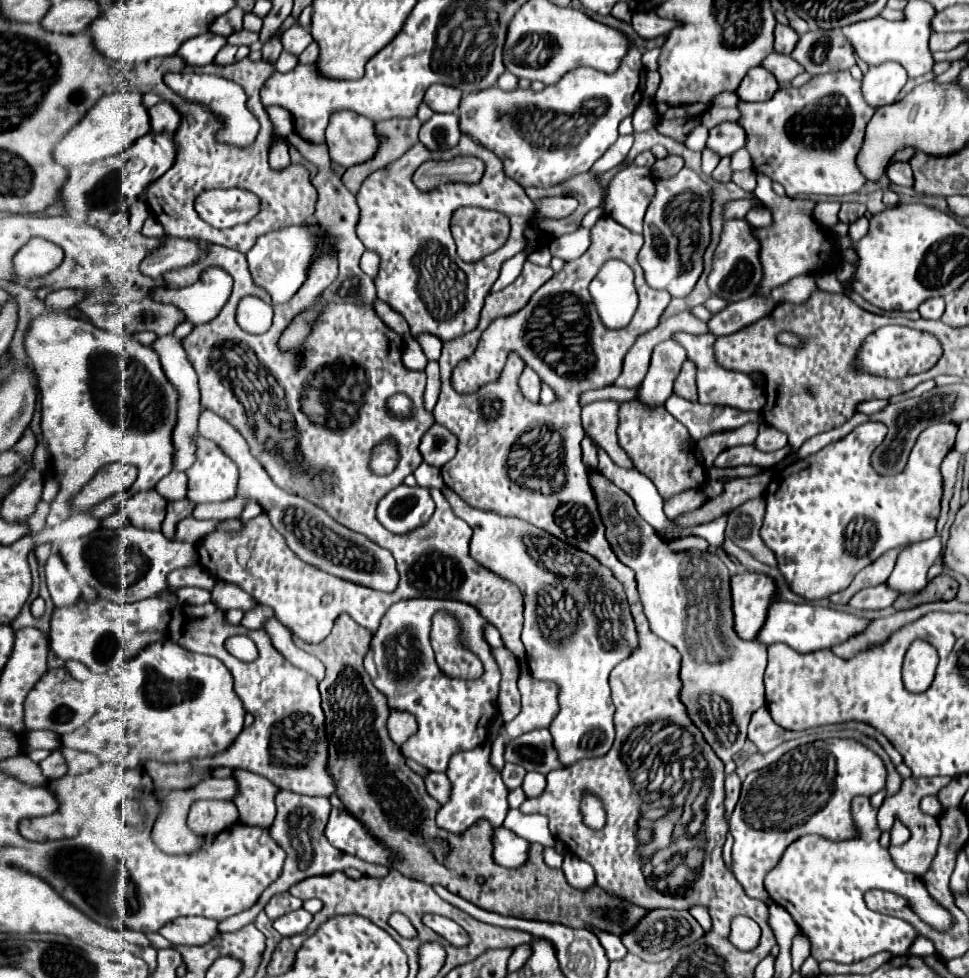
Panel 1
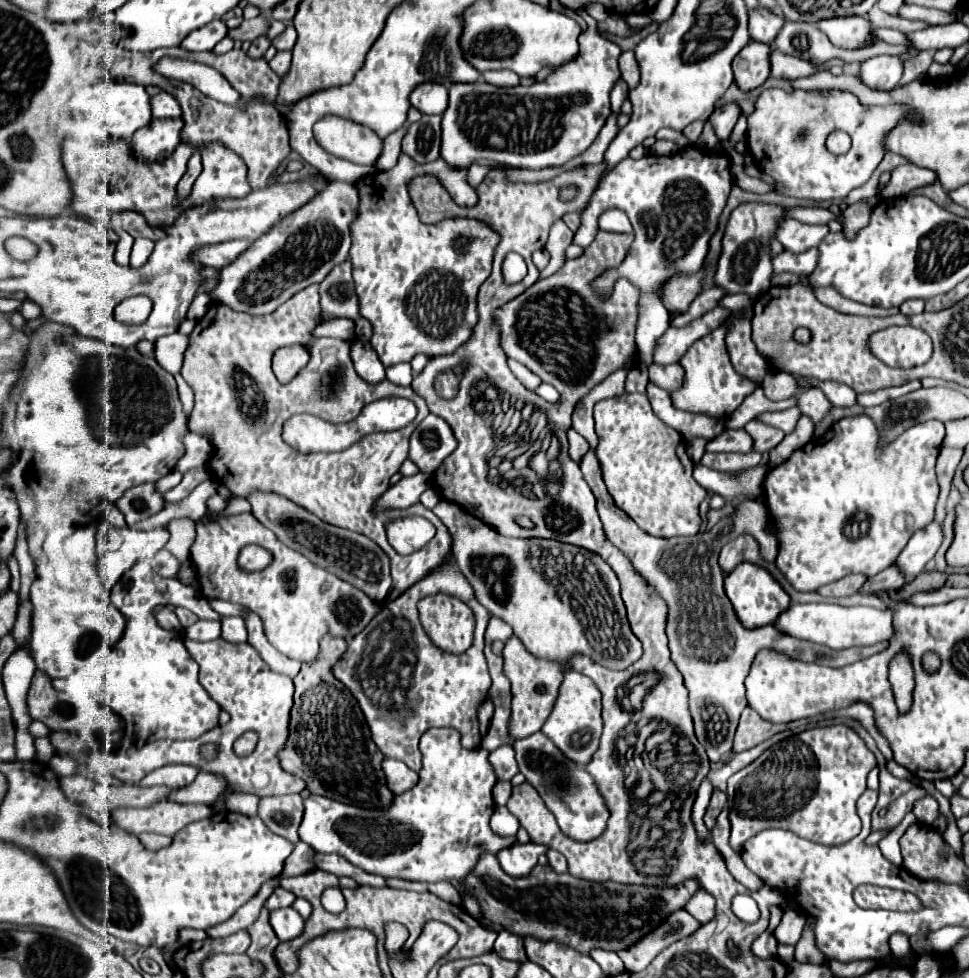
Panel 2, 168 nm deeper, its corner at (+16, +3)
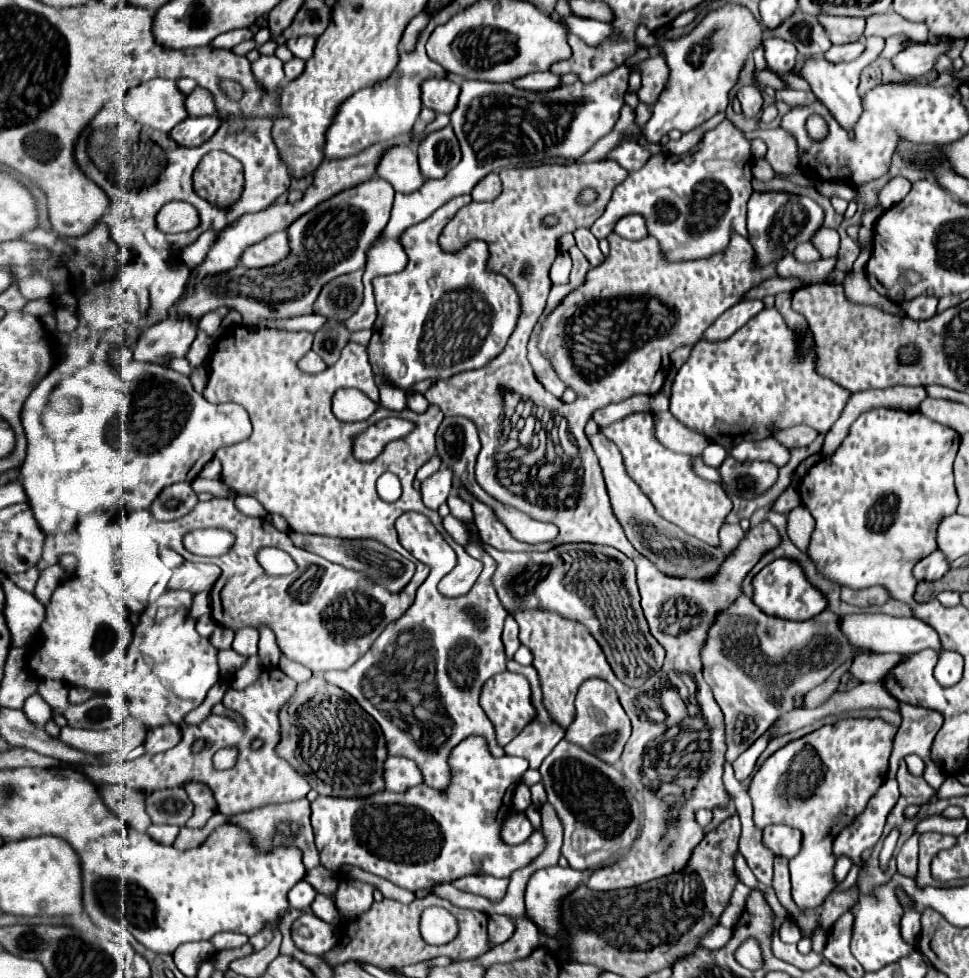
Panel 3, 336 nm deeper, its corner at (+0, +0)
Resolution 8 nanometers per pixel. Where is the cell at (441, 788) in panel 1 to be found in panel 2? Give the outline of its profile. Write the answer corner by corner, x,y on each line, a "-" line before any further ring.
392,758
384,760
384,774
388,776
388,788
394,794
402,794
418,782
418,774
414,770
410,770
404,762

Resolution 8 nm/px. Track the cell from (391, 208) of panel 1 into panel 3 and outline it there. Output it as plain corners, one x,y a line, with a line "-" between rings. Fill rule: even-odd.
470,194
450,199
450,201
444,203
440,209
436,209
428,219
424,219
424,221
420,221
420,223
408,227
408,229
402,233
402,237
400,237
400,243
402,243
402,247
404,247
404,251
406,251
406,255
408,255
408,265
406,265
406,269
400,271
400,273
394,273
394,275
380,275
380,277
374,277
374,279
372,279
374,297
376,297
376,309
378,309
378,319
376,319
376,323
374,323
372,339
370,339
370,345
368,345
370,363
372,363
374,373
386,377
388,381
392,381
394,385
398,385
398,387
404,389
404,391
408,391
414,383
418,383
418,381
422,381
422,379
428,379
428,377
430,377
430,379
448,379
448,377
452,377
452,375
456,375
456,373
484,367
490,359
494,359
494,357
504,349
508,337
512,335
512,329
516,327
516,317
518,317
518,313
520,313
518,295
516,295
516,291
514,291
514,285
512,285
504,275
494,273
494,271
488,269
490,251
488,251
486,241
470,241
466,247
462,247
460,251
454,251
454,253
446,253
446,251
440,247
440,243
438,243
438,235
440,235
440,231
444,229
444,221
452,219
456,211
471,201
472,197
-
426,337
428,337
428,349
420,349
420,343
422,343

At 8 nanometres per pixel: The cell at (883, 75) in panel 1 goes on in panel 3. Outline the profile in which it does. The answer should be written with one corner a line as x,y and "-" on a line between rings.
912,45
892,57
892,65
906,77
920,77
930,73
934,61
940,53
946,53
950,45
940,49
940,45

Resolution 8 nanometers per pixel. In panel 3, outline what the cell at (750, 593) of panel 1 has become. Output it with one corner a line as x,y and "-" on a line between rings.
776,559
770,565
766,565
754,579
754,595
752,601
770,617
780,617
780,619
792,619
792,621
802,621
810,619
816,613
826,609
826,599
824,595
814,589
806,577
804,571
798,567
796,561
790,559

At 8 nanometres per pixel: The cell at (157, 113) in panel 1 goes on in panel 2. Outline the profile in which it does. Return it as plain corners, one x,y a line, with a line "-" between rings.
160,92
158,96
152,98
152,114
154,118
180,118
182,108
172,94

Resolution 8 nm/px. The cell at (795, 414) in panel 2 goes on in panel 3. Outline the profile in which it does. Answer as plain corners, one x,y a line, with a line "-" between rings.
776,307
762,309
756,317
752,317
742,329
738,329
730,339
718,343
700,341
694,345
690,359
680,367
680,373
672,385
670,411
684,425
698,429
710,437
712,443
724,445
732,449
740,441
758,441
770,435
770,425
776,427
794,427
808,425
818,433
826,433
834,421
840,417
850,391
836,385
834,381
820,377
815,371
815,346
808,355
798,357
796,353
796,337
786,327
782,315

